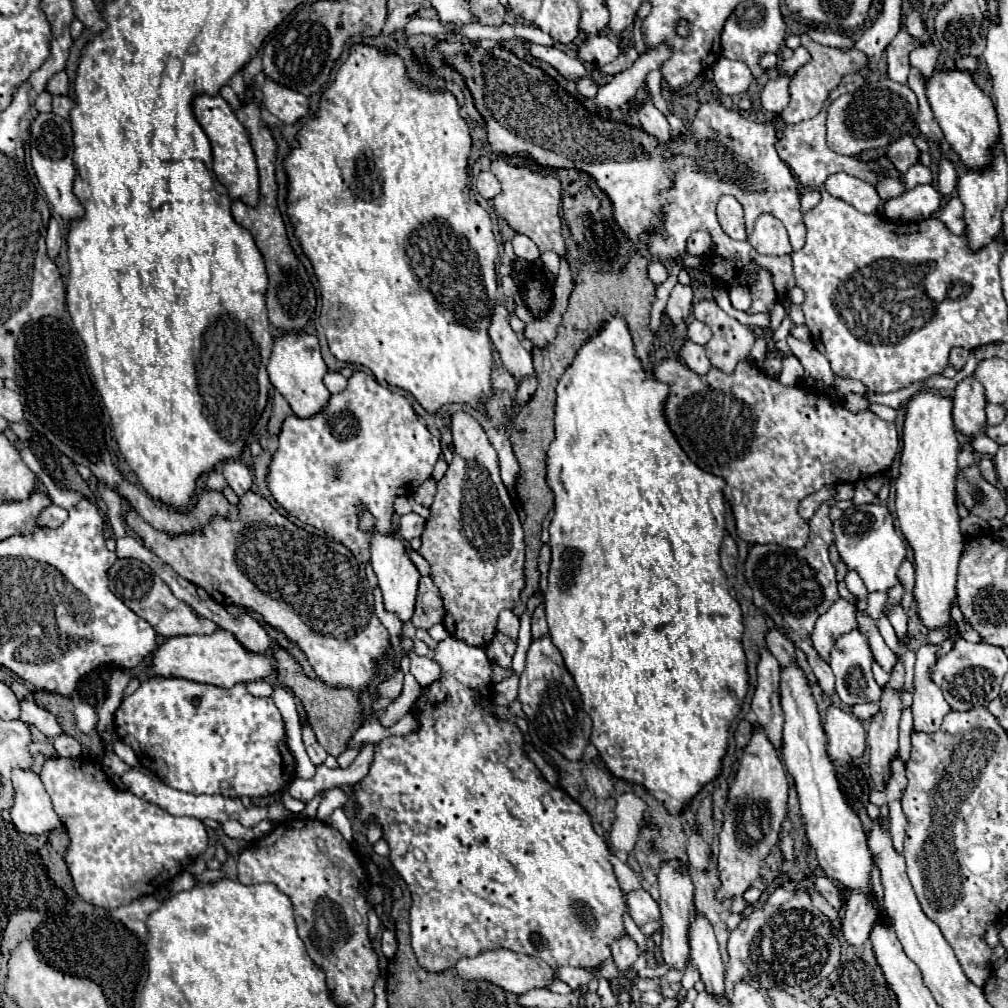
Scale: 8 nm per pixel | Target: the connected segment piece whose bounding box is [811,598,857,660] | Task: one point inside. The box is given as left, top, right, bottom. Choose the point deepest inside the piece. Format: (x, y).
(842, 616)

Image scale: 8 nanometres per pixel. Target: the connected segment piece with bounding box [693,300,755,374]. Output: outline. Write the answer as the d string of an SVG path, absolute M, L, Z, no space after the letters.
M713 300L695 304L693 316L711 330L711 340L705 344L705 354L711 364L725 374L733 374L737 362L741 362L755 344L753 332L735 318L729 318Z

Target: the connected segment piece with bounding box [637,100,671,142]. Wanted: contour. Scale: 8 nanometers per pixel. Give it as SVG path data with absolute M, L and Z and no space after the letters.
M645 100L643 104L637 106L637 118L639 118L641 126L643 126L647 132L651 132L657 140L665 142L665 140L671 138L671 128L669 128L665 116L653 106L651 100Z

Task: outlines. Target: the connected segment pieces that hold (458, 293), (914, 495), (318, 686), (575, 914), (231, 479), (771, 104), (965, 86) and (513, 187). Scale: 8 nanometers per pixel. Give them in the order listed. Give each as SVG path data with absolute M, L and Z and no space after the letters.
M357 44L351 48L349 58L341 64L335 82L327 88L319 112L315 118L307 120L307 124L297 134L299 148L293 148L285 160L285 170L289 176L289 196L287 196L287 212L295 226L295 234L301 240L303 252L313 262L315 274L321 284L321 324L325 328L325 336L329 342L329 350L337 360L353 362L367 366L379 384L397 386L415 396L415 400L429 412L439 414L445 404L463 402L473 408L479 408L487 418L485 400L493 398L491 386L491 370L493 370L493 348L487 334L491 324L491 314L497 302L497 242L493 236L493 226L489 214L469 198L467 190L467 156L471 150L469 126L459 116L459 104L453 94L445 92L429 92L417 84L413 84L405 76L405 68L401 58L389 52L379 52L373 46Z
M921 390L919 394L911 396L905 404L905 424L903 424L903 452L901 452L901 466L899 478L895 482L895 504L897 504L897 518L901 524L901 532L907 538L909 546L915 552L915 600L919 606L919 616L927 628L943 628L951 622L949 610L951 602L957 596L955 582L957 582L957 564L963 552L963 536L959 530L959 516L955 504L955 476L957 476L957 452L959 442L955 438L953 418L951 418L953 400L943 396L939 390Z
M277 648L273 650L273 656L277 658L277 680L281 686L289 688L303 704L303 710L305 710L305 718L307 722L313 726L315 734L317 734L317 740L319 744L331 754L331 756L339 756L341 752L347 750L347 744L349 740L353 738L355 730L363 724L361 722L361 714L363 714L363 706L359 702L359 696L349 690L349 688L329 688L325 686L321 680L311 680L305 676L303 668L299 666L299 662L287 654L285 648Z
M447 636L439 646L435 648L435 662L439 662L443 674L439 680L435 680L431 686L421 690L421 696L417 698L413 710L419 720L419 730L411 732L409 736L391 736L377 744L375 760L371 764L369 774L361 780L355 796L359 806L359 818L363 822L377 820L383 828L383 838L389 842L391 854L389 860L393 868L399 872L399 876L405 880L413 904L411 904L411 936L413 936L413 950L419 960L419 964L429 972L443 972L457 964L459 958L475 956L483 950L497 950L507 948L513 952L521 952L527 956L539 956L549 966L561 968L561 966L575 966L575 968L597 968L611 956L611 944L625 934L623 926L623 914L627 912L625 894L619 888L619 882L615 878L613 866L609 862L609 846L605 840L593 830L589 814L571 800L563 790L553 788L545 780L539 778L537 766L525 756L523 752L523 736L521 730L507 722L499 720L493 714L483 710L483 700L493 696L493 684L491 684L491 662L485 654L485 648L469 646L463 640L455 640Z
M227 460L223 464L223 476L227 480L227 484L233 488L233 492L237 496L243 496L251 490L251 484L253 484L253 476L249 472L249 468L239 462L239 460Z
M793 76L771 78L765 88L759 92L759 102L769 112L781 112L789 102L789 82Z
M937 66L931 78L921 76L921 80L925 84L929 106L945 134L945 140L961 156L967 168L973 168L973 170L985 168L991 160L991 146L999 136L999 120L991 98L975 84L969 72L947 70Z
M503 158L491 162L491 172L501 184L501 192L493 198L497 214L503 216L515 232L529 236L541 252L553 250L559 258L563 258L565 242L559 226L559 178L553 172L545 172L535 166L513 166Z

